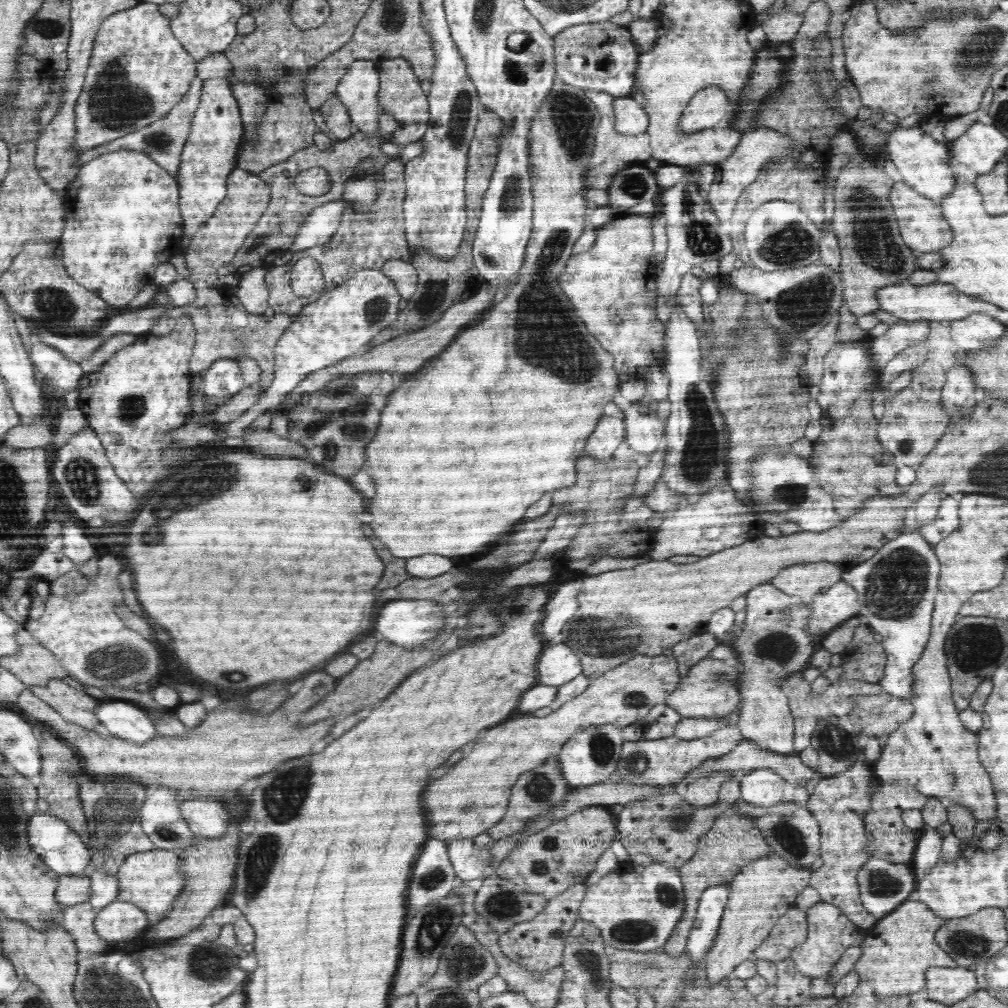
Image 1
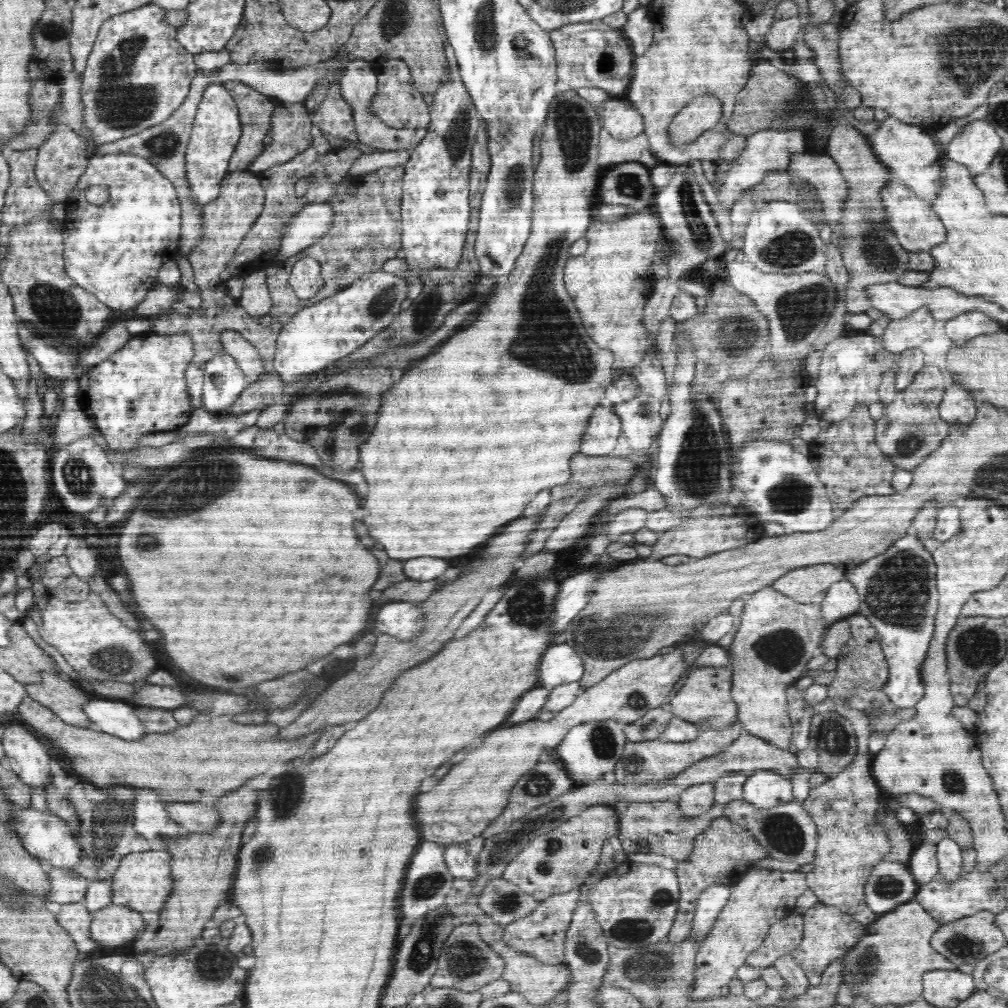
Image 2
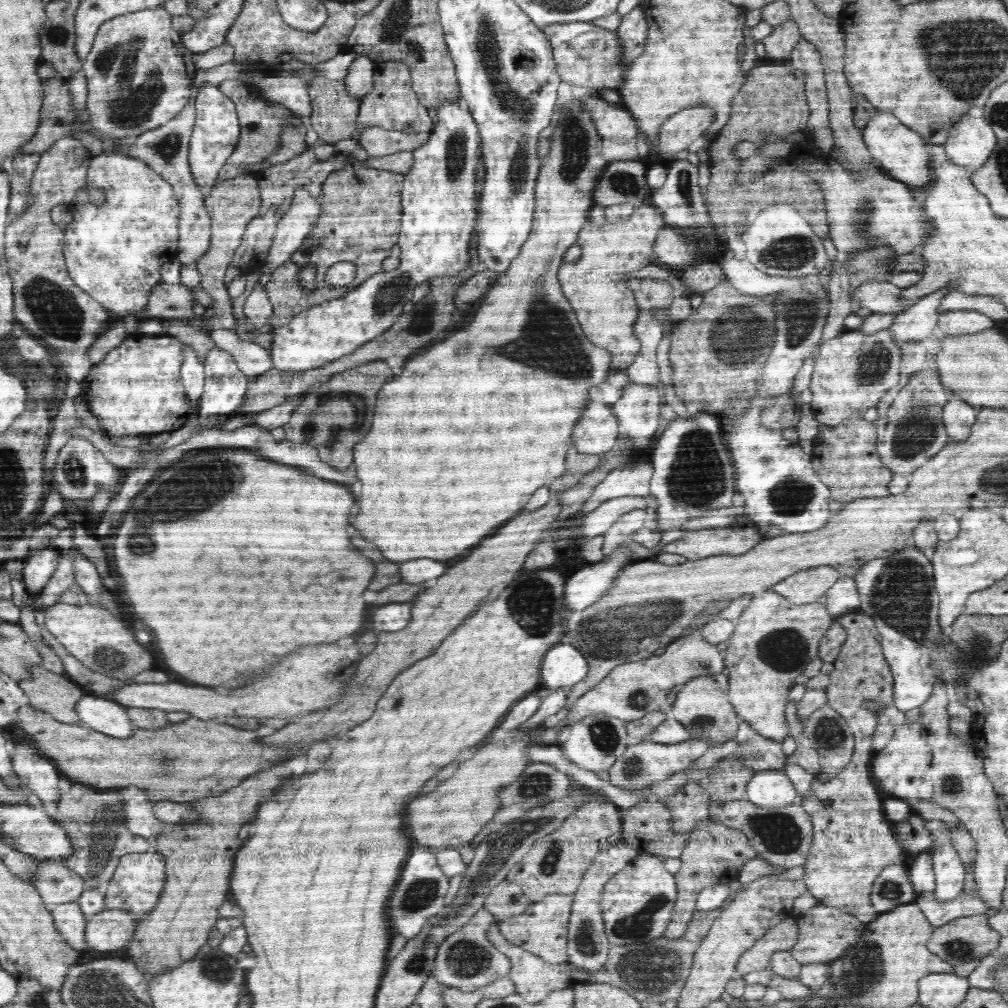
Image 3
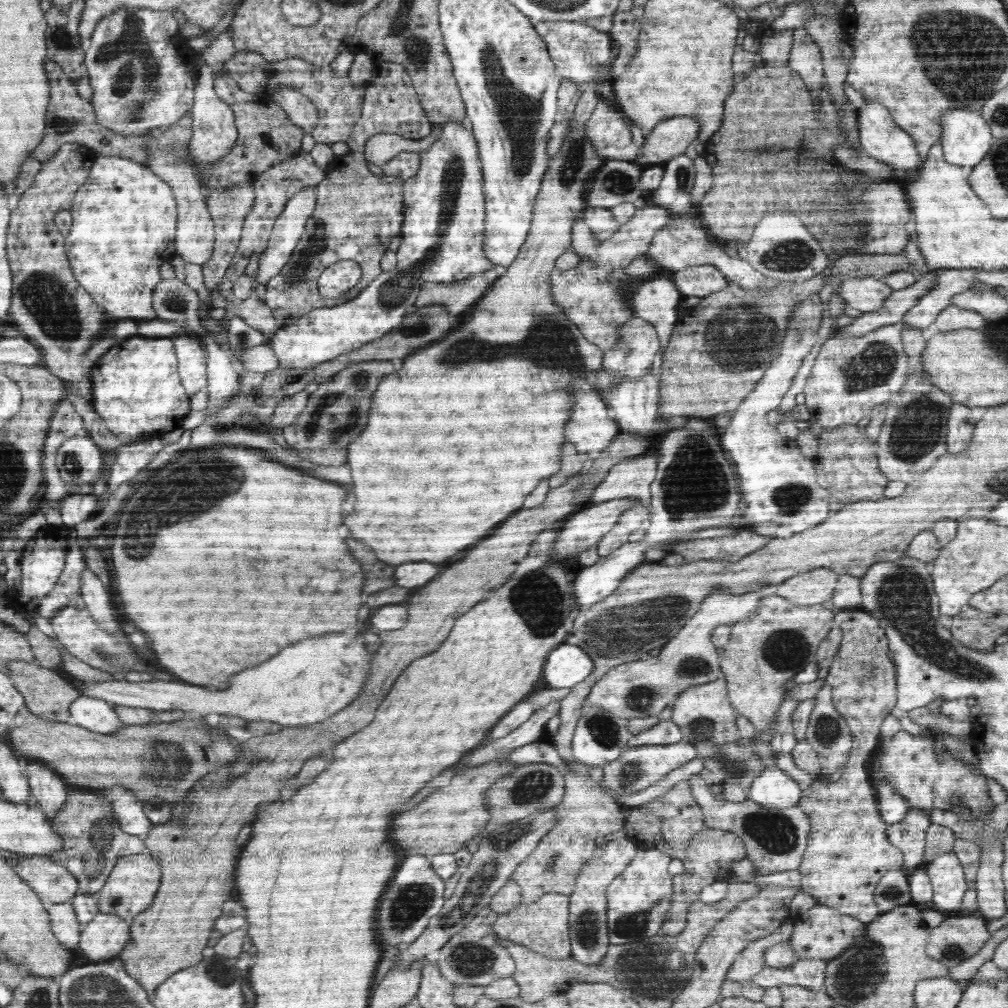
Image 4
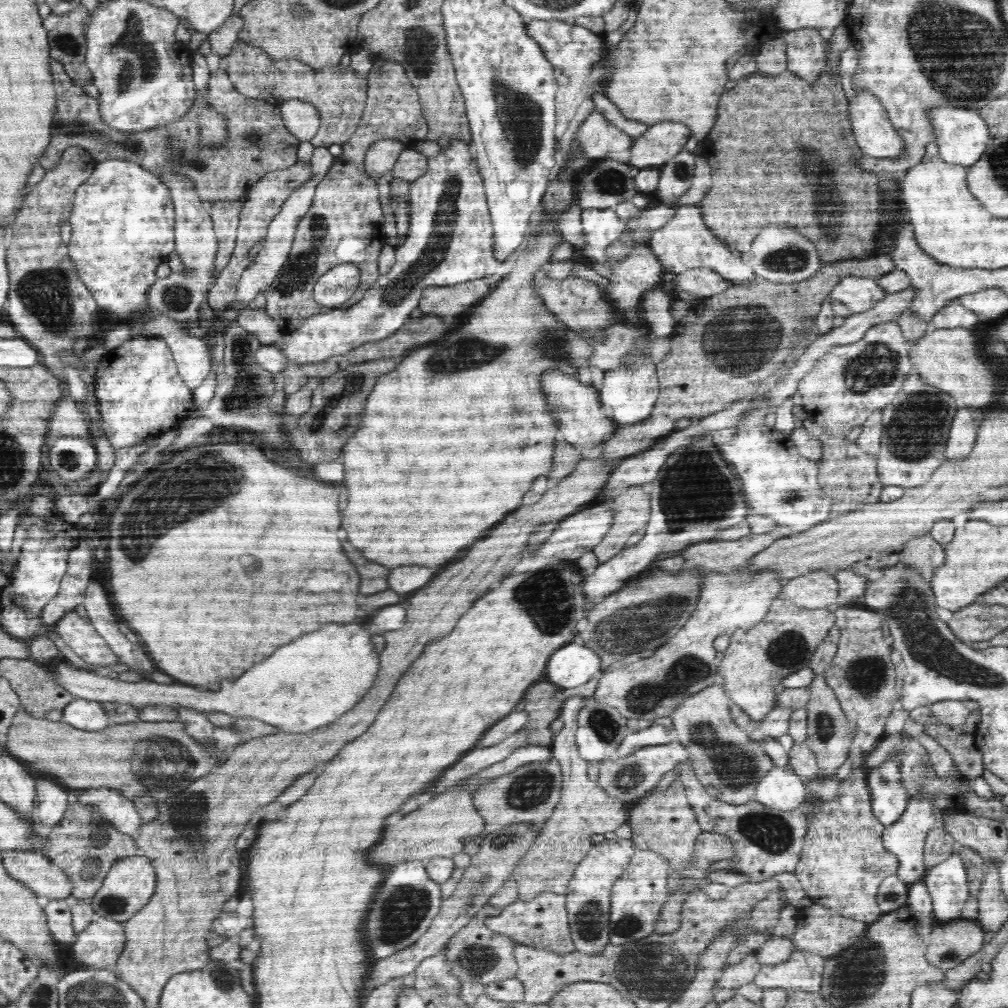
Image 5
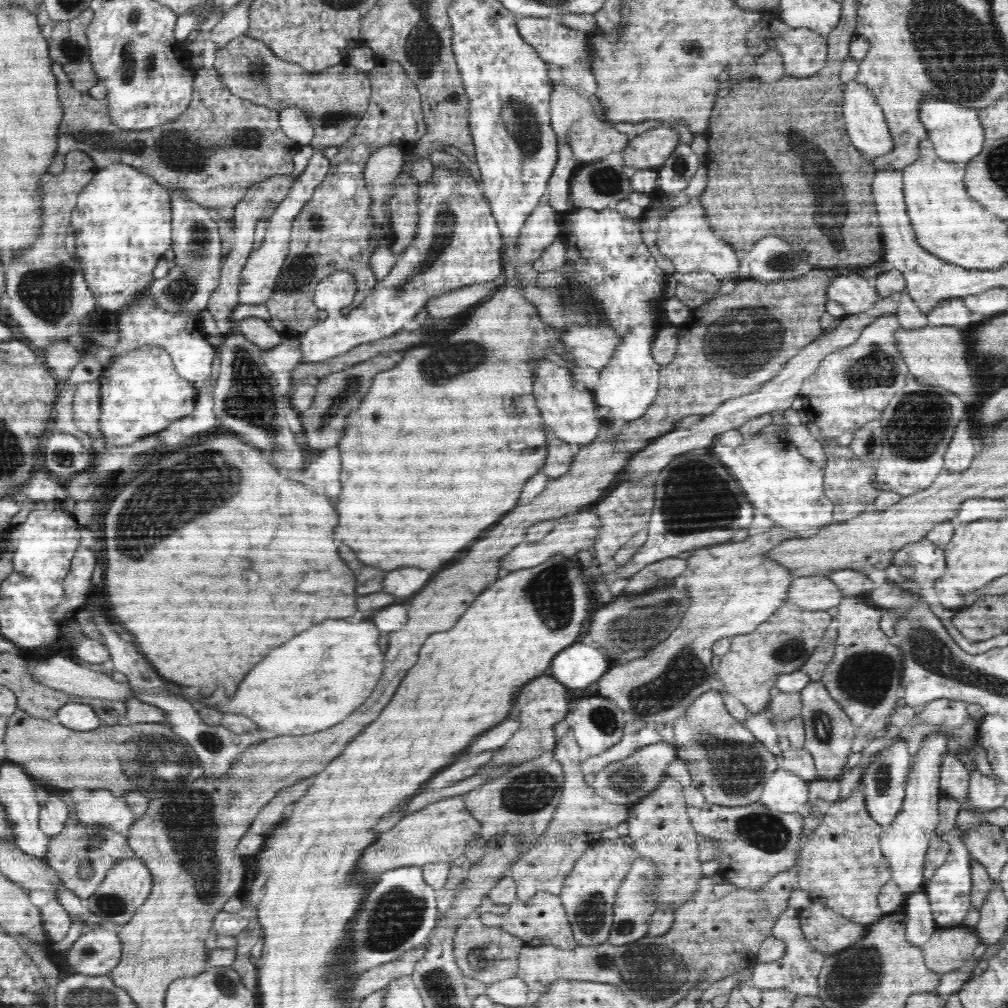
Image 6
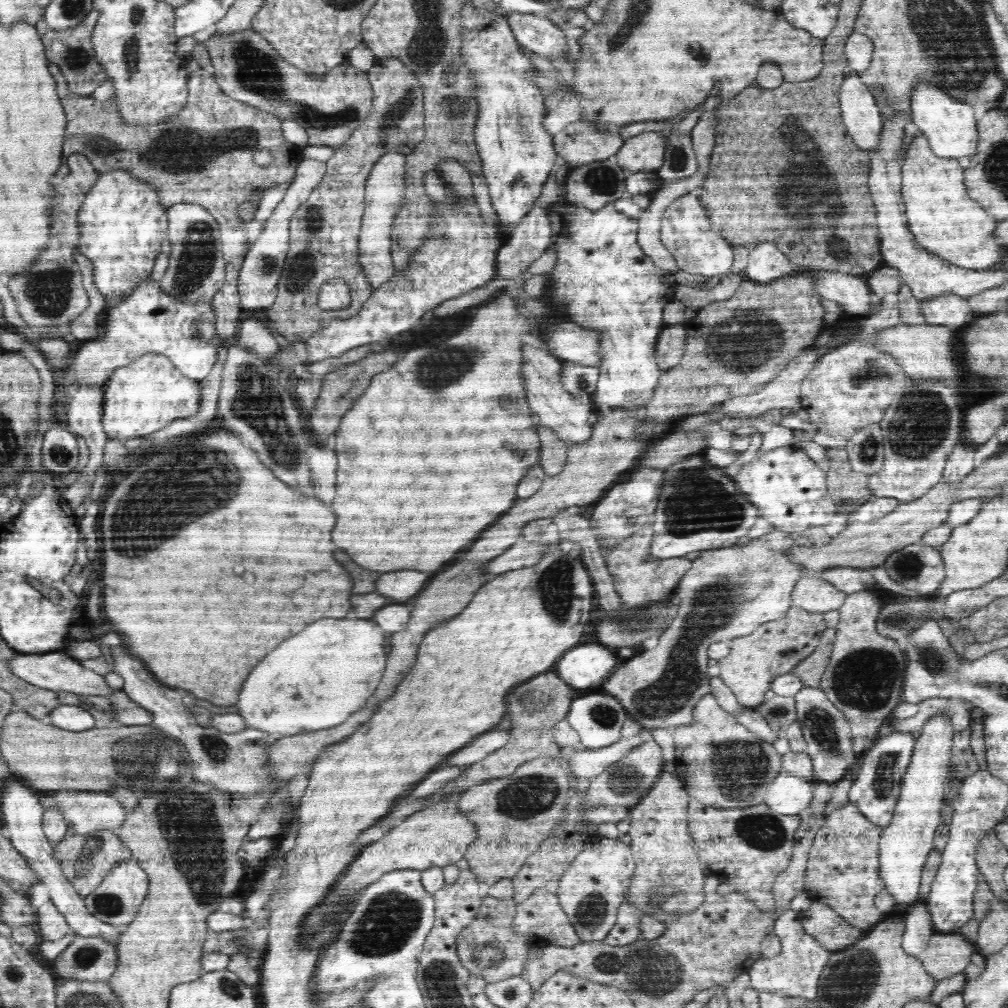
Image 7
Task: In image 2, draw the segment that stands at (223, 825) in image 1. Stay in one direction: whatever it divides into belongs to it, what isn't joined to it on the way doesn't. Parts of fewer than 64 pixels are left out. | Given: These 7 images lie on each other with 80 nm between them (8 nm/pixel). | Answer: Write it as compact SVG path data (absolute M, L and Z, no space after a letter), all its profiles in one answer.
M171 802L165 804L170 820L177 822L188 833L214 830L219 825L219 814L212 804L201 802Z

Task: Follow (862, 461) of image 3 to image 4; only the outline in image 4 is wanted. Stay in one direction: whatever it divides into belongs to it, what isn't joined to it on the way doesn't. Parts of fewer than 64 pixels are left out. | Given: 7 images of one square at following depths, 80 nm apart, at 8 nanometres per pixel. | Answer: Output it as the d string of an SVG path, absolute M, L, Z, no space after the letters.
M842 424L826 429L818 439L818 454L815 458L818 482L822 488L830 490L836 502L850 505L862 500L878 501L884 496L884 474L878 467L876 442L867 439L865 428L858 429L857 424Z

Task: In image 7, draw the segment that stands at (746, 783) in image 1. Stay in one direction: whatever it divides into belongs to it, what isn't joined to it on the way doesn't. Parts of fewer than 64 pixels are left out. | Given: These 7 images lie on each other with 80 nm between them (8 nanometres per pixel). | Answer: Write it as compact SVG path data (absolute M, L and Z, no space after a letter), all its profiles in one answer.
M782 770L768 786L766 804L778 814L799 815L812 802L814 782Z

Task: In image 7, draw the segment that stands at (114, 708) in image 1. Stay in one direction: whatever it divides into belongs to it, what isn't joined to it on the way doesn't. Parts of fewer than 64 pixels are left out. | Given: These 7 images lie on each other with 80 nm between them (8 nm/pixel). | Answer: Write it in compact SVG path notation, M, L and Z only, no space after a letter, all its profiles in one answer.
M60 704L44 717L49 725L70 732L85 731L94 728L94 717L87 710L70 704Z

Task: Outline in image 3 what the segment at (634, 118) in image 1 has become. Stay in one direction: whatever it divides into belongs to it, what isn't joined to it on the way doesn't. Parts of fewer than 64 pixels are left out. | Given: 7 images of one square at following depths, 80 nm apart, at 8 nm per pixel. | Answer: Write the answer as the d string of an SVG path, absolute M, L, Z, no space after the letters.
M599 97L591 114L600 139L610 138L614 142L626 142L640 132L638 122L621 103L608 103Z

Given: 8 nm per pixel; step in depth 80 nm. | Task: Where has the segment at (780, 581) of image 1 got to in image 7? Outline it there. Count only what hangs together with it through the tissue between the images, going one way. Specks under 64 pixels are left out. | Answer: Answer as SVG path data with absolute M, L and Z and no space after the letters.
M802 576L792 590L793 605L808 612L830 612L844 605L847 595L831 582L819 577Z

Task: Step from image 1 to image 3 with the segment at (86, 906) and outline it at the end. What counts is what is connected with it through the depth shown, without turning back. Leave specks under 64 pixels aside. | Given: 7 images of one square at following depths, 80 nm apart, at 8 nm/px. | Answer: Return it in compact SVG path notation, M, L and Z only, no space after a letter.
M77 901L57 904L52 906L51 915L55 922L56 930L70 947L78 952L88 949L86 944L85 928L88 920Z

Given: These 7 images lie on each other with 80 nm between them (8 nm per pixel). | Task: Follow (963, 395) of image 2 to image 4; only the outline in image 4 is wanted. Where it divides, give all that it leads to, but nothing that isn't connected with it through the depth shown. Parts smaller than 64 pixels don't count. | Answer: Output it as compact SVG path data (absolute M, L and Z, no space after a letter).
M953 403L948 418L947 444L950 454L964 452L968 448L968 442L972 440L974 426L984 416L984 408L970 408L962 404Z

